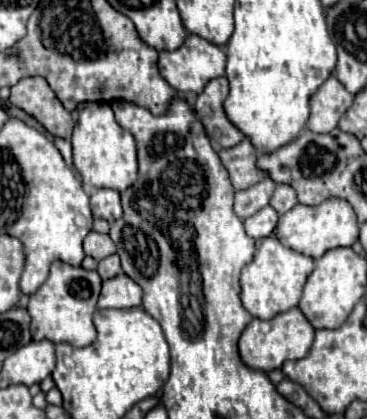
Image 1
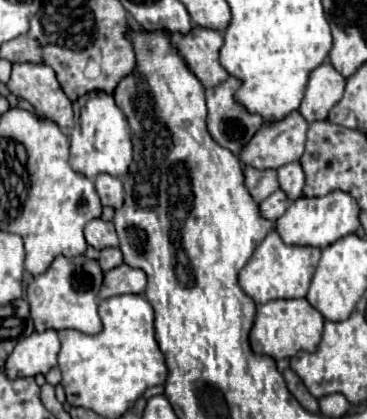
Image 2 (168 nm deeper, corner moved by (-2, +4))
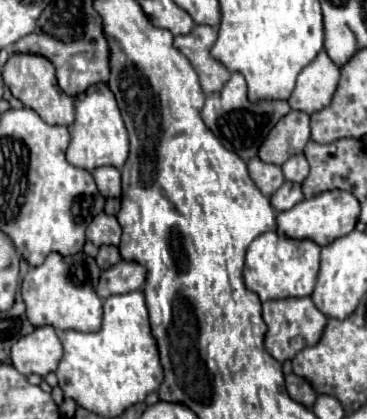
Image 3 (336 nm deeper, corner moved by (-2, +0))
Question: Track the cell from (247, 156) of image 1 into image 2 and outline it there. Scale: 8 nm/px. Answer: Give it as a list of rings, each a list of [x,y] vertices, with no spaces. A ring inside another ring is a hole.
[[[294,111],[276,123],[264,123],[260,131],[248,141],[248,147],[238,153],[240,163],[256,169],[278,169],[286,163],[298,161],[304,153],[308,123]]]

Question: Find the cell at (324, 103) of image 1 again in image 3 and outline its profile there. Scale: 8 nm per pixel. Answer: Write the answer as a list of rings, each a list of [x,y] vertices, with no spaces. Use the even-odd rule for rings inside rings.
[[[322,49],[316,59],[300,71],[296,87],[288,99],[290,107],[304,113],[314,113],[324,109],[336,91],[340,79],[340,69],[332,63],[332,59]]]

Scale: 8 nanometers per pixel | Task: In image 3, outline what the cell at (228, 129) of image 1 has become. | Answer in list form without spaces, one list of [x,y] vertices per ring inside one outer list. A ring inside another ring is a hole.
[[[232,73],[232,77],[224,83],[224,87],[216,93],[210,93],[206,97],[206,103],[202,107],[202,119],[206,127],[216,135],[216,139],[232,153],[242,157],[244,161],[250,161],[258,155],[260,143],[266,139],[268,131],[290,111],[288,101],[282,99],[260,99],[260,101],[248,101],[248,113],[246,113],[246,79],[240,73]]]

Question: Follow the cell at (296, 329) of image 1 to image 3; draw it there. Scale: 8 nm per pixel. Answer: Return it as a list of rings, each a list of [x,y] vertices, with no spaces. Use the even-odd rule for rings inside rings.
[[[288,297],[288,299],[278,299],[278,301],[266,301],[262,305],[264,309],[264,321],[268,325],[268,333],[266,333],[266,349],[268,353],[284,363],[286,359],[292,359],[300,349],[304,347],[312,347],[320,341],[326,321],[328,317],[316,309],[316,305],[312,303],[310,297]]]

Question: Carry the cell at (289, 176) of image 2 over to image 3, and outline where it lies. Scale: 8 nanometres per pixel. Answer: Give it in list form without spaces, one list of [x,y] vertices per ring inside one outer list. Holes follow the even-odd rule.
[[[304,153],[292,155],[292,159],[288,159],[288,161],[282,165],[282,171],[284,171],[286,181],[302,183],[302,181],[306,179],[306,175],[308,175],[308,161],[306,161]]]

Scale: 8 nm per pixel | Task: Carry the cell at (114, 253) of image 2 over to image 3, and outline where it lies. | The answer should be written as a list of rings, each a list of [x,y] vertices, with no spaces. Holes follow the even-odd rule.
[[[102,245],[100,251],[98,251],[98,255],[96,255],[96,263],[98,263],[100,269],[112,267],[112,265],[116,265],[120,259],[122,259],[122,257],[120,257],[120,253],[118,253],[118,247],[114,247],[114,245]]]

